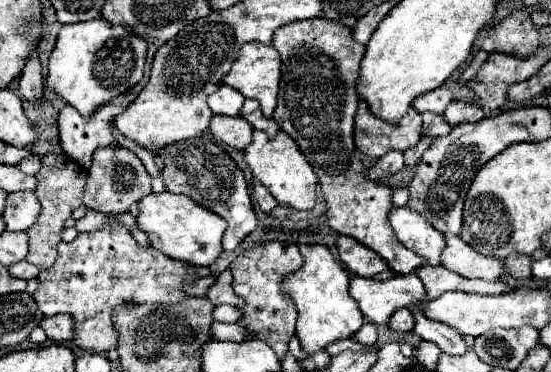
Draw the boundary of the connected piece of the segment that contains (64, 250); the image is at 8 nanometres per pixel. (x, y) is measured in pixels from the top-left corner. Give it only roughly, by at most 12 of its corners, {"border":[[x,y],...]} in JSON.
{"border":[[124,226],[60,242],[38,274],[44,316],[68,314],[78,348],[118,346],[112,314],[178,304],[190,264]]}

